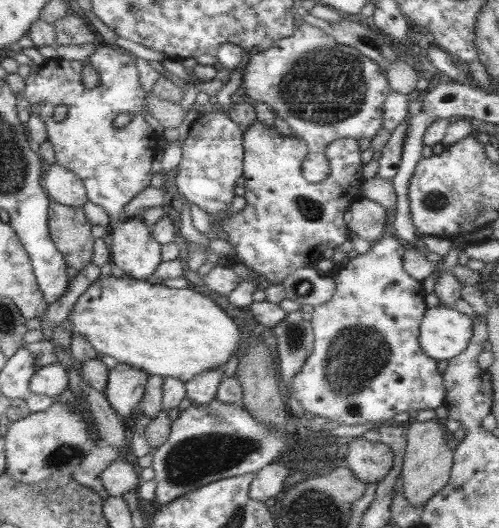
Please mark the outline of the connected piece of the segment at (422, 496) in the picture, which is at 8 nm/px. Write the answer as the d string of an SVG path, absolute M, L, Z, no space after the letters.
M433 419L419 422L414 420L408 428L408 448L402 470L400 487L404 495L416 508L437 494L449 480L451 450L445 444L445 428L441 428Z

